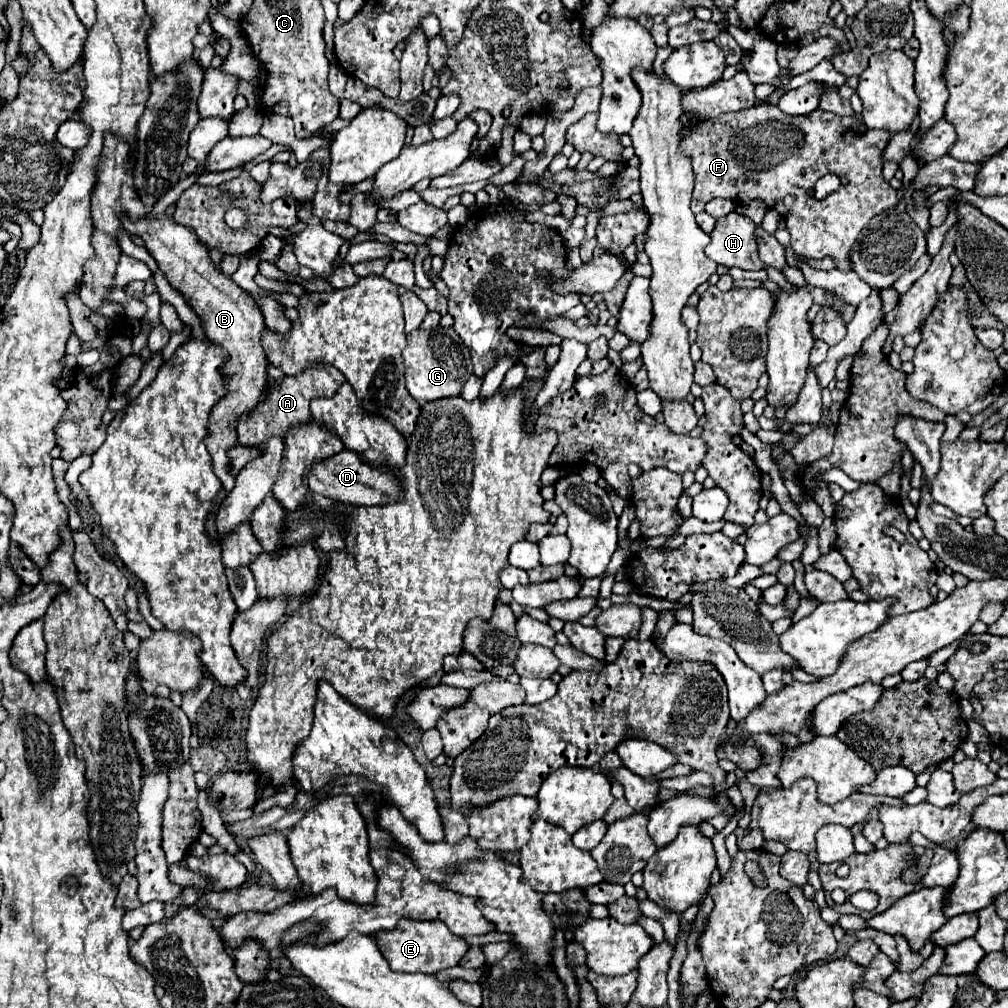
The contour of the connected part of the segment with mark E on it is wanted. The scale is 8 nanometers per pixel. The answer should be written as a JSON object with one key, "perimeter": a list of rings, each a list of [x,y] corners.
{"perimeter":[[[400,919],[400,923],[392,931],[378,931],[374,933],[376,945],[382,951],[384,959],[388,961],[392,971],[406,971],[406,973],[426,973],[434,975],[436,971],[448,969],[458,965],[460,957],[468,949],[468,943],[448,931],[440,921],[414,921],[414,919]]]}

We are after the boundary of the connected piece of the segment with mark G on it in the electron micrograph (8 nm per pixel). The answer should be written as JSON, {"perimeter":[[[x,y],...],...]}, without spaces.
{"perimeter":[[[438,327],[430,331],[414,329],[410,335],[406,335],[406,341],[408,343],[402,349],[402,359],[406,389],[410,395],[420,403],[458,395],[464,381],[472,375],[472,361],[468,347],[464,347],[456,331],[452,327]]]}

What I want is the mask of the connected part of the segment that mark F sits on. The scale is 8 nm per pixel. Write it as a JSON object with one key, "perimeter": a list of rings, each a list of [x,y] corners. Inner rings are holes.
{"perimeter":[[[754,105],[750,109],[720,115],[716,119],[708,119],[696,125],[690,135],[682,139],[679,148],[692,159],[696,187],[692,195],[692,211],[704,211],[704,205],[714,197],[730,199],[734,203],[748,203],[750,199],[764,199],[770,209],[776,209],[784,221],[786,229],[790,231],[790,245],[796,255],[806,259],[824,259],[826,255],[834,257],[838,269],[848,271],[850,259],[848,249],[860,235],[862,227],[878,215],[880,211],[896,205],[896,191],[888,181],[882,177],[882,151],[890,141],[888,131],[866,131],[866,133],[852,133],[850,129],[842,127],[838,115],[830,115],[828,111],[816,109],[810,115],[784,115],[778,107],[772,105]],[[826,173],[836,173],[838,177],[848,177],[848,187],[840,187],[836,193],[828,195],[824,201],[818,201],[808,195],[814,183],[824,177]]]}

